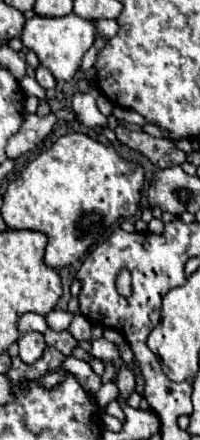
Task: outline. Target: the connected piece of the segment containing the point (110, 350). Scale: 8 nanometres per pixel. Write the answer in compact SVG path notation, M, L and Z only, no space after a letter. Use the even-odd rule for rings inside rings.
M98 338L98 340L94 340L92 342L92 352L90 352L94 358L100 358L100 360L116 360L116 358L120 358L120 354L118 354L118 348L114 346L114 344L110 344L108 340L104 340L104 338Z

